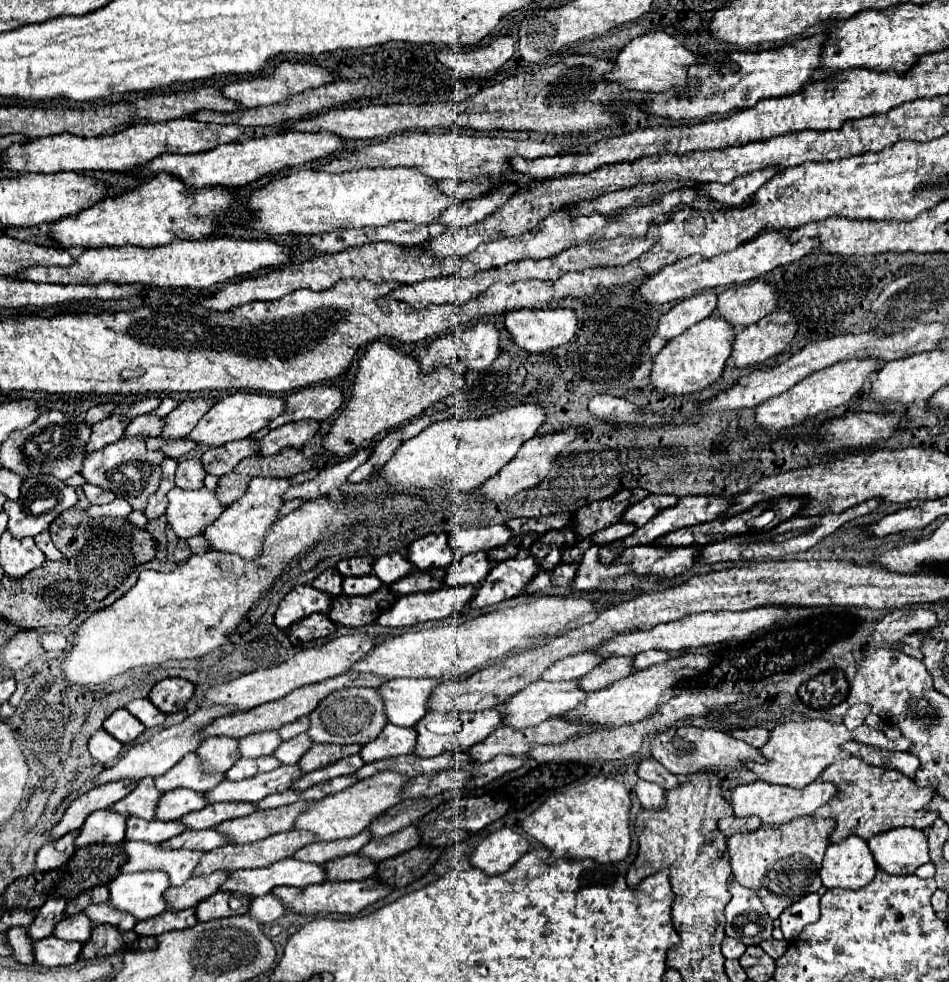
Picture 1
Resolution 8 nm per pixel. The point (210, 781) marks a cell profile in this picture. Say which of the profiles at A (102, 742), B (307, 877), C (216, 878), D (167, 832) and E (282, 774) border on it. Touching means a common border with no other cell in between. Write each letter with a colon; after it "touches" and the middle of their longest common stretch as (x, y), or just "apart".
A: apart
B: apart
C: apart
D: apart
E: touches (215, 786)

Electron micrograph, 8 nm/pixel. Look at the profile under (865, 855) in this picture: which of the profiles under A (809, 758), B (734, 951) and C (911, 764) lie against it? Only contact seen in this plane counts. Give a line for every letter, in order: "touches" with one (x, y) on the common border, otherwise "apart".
A: apart
B: apart
C: apart

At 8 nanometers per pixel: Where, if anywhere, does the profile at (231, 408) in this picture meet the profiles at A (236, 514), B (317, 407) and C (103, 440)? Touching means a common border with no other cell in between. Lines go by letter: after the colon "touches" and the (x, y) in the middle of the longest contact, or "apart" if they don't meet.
A: apart
B: touches (280, 413)
C: apart

